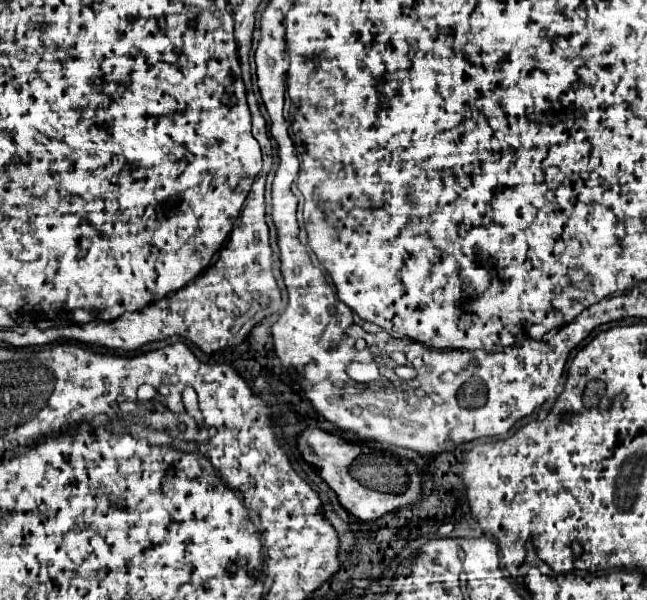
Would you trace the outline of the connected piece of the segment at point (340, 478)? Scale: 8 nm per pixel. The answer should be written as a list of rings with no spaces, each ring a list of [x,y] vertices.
[[[314,428],[314,430],[304,430],[298,434],[298,452],[302,454],[302,458],[316,468],[316,472],[320,474],[320,478],[336,492],[340,504],[350,512],[354,514],[356,518],[360,520],[376,520],[380,516],[384,516],[386,512],[394,512],[406,504],[414,504],[416,500],[406,500],[406,492],[402,494],[384,494],[384,492],[376,492],[376,490],[368,490],[364,488],[358,480],[354,480],[350,474],[348,474],[348,466],[350,462],[360,454],[360,452],[368,452],[366,446],[360,446],[360,444],[352,444],[340,436],[334,436],[334,434],[328,434],[320,428]]]

